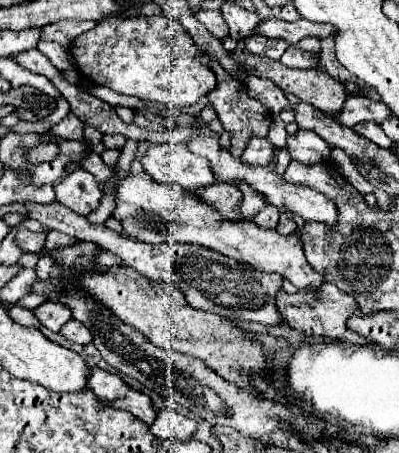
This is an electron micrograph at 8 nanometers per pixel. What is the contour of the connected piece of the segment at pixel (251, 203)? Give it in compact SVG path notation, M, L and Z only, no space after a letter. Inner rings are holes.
M242 188L240 192L244 196L244 204L242 204L244 206L244 218L252 220L256 216L256 212L260 212L264 206L268 206L268 204L264 204L264 200L260 200L260 196L256 196L256 192L248 192L248 188Z

